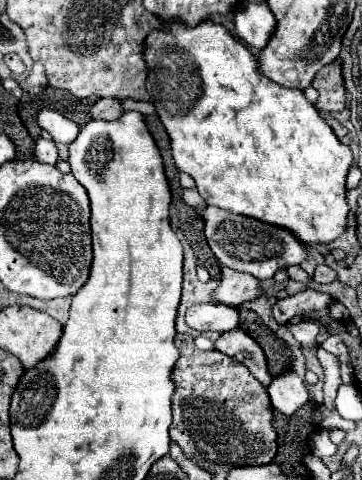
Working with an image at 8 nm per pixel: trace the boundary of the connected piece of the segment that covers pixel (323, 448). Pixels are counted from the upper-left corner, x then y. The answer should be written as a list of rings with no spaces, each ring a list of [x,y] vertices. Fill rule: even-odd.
[[[319,430],[311,438],[311,450],[319,458],[331,458],[331,456],[337,454],[337,446],[333,442],[329,442],[329,434],[325,430]]]

